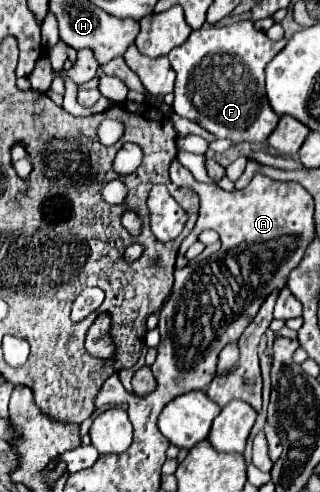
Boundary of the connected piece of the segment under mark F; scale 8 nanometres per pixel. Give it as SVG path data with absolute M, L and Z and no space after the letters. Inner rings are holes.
M237 21L223 27L201 27L189 35L189 39L175 47L169 53L169 61L173 71L177 73L175 79L175 101L173 111L185 119L199 123L203 129L213 133L217 139L231 139L233 143L249 141L249 143L263 143L277 127L279 115L271 111L269 99L265 95L265 65L287 45L287 39L271 41L263 31L255 29L253 21Z

